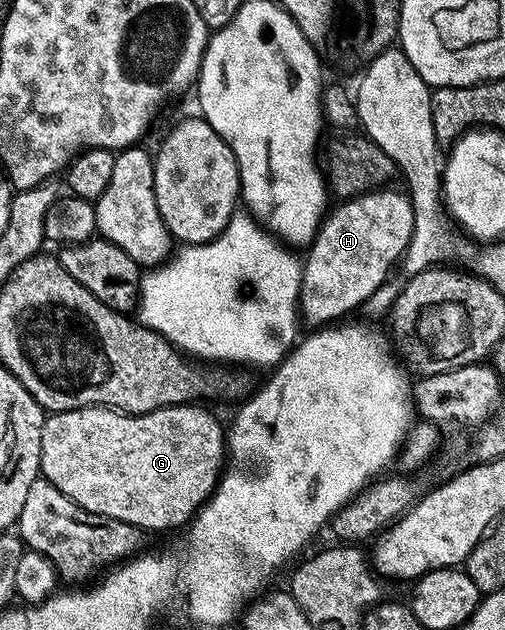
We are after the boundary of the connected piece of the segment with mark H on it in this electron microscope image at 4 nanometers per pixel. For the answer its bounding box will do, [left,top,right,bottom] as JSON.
[299,187,413,327]

